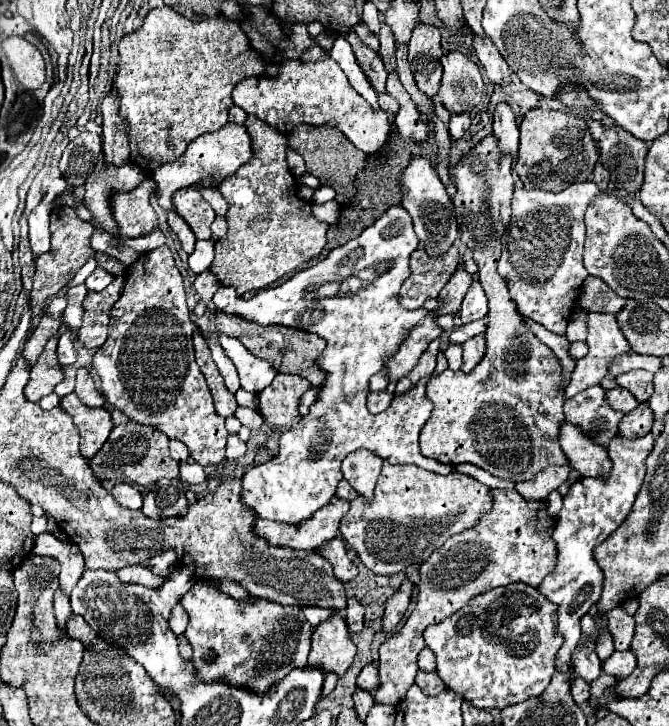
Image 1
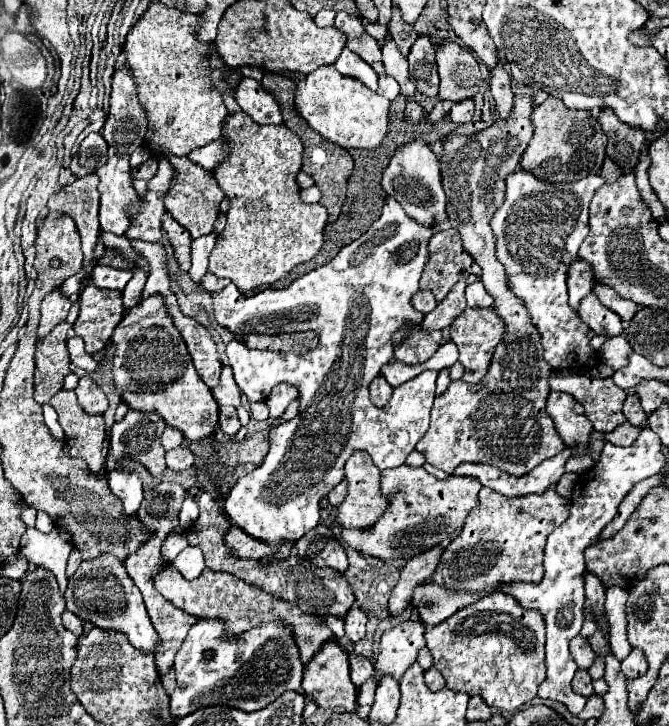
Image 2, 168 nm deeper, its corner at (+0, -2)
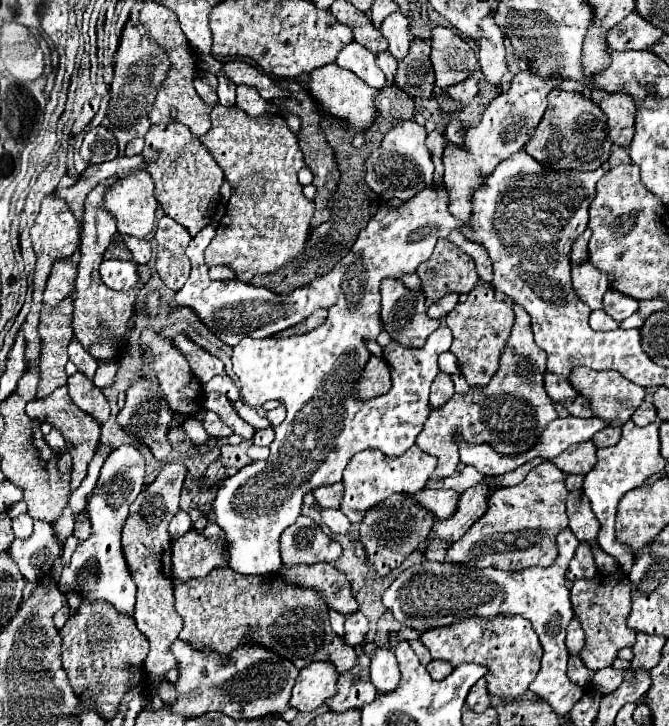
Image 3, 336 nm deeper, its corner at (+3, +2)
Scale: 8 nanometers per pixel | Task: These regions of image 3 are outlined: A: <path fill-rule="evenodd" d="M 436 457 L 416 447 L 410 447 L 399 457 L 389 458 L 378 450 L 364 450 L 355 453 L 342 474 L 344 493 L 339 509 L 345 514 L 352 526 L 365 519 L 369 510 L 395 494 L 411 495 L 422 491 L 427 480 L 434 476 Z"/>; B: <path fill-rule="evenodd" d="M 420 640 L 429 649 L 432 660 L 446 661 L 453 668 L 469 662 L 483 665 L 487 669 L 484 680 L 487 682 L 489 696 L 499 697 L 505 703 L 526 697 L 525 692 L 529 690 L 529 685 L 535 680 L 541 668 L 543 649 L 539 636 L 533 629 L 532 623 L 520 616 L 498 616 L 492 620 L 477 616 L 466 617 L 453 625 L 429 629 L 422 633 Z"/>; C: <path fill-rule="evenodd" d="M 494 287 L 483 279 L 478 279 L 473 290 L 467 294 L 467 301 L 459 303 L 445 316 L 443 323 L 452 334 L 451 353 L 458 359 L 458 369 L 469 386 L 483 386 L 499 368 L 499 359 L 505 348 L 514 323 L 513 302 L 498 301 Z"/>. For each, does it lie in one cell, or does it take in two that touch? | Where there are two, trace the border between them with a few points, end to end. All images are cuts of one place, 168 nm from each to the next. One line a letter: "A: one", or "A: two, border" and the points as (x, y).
A: one
B: one
C: one

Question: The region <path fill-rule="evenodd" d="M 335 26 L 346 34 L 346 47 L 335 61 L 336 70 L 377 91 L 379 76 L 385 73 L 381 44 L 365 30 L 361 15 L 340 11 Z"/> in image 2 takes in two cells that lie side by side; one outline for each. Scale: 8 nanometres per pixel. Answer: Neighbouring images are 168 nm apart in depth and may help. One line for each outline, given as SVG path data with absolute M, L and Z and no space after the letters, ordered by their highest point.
M340 11L335 15L335 26L346 34L348 49L357 53L379 76L385 73L381 44L367 33L361 15Z
M344 47L340 57L335 61L336 70L343 75L353 77L360 81L365 87L369 87L371 91L377 91L379 86L379 75L375 69L372 69L366 61L361 57Z

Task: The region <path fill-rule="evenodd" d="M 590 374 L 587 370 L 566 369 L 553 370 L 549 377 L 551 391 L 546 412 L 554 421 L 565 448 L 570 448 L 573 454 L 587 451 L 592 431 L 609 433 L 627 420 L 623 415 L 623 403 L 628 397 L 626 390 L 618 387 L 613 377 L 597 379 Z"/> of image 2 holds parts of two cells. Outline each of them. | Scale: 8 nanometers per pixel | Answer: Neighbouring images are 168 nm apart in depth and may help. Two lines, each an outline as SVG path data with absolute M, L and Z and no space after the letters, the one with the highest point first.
M553 370L549 377L550 390L572 395L584 408L585 417L591 421L593 431L599 431L602 434L609 433L627 420L623 415L623 403L628 395L626 390L616 385L613 377L597 379L590 374L587 370Z
M550 391L546 412L554 421L565 448L570 448L573 454L585 453L593 427L582 405L566 392Z

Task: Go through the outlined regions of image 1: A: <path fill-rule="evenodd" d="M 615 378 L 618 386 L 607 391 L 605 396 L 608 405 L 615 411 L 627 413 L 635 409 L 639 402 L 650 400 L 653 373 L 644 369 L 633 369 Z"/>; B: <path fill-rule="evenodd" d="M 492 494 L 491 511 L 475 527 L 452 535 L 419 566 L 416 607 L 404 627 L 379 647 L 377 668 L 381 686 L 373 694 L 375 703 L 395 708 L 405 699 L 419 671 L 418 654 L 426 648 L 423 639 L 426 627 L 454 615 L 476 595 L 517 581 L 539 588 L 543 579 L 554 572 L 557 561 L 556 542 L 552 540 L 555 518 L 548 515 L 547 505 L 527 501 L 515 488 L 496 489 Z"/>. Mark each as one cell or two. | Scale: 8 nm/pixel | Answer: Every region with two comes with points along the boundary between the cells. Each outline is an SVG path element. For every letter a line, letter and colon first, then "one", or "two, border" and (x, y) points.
A: two, border (618, 386), (625, 388), (638, 402)
B: one

